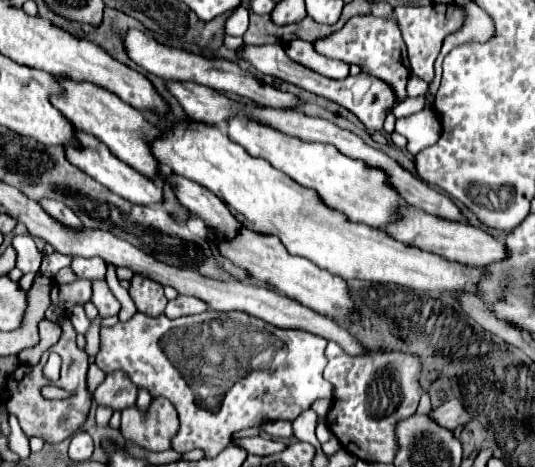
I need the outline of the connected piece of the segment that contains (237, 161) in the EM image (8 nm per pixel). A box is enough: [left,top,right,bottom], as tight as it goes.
[152,124,488,294]

